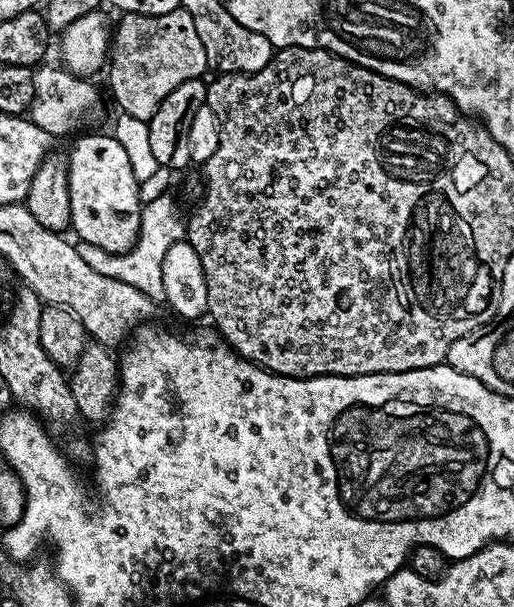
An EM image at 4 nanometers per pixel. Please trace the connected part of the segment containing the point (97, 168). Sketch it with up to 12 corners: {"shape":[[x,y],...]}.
{"shape":[[121,144],[69,151],[72,230],[110,254],[136,244],[144,197]]}

